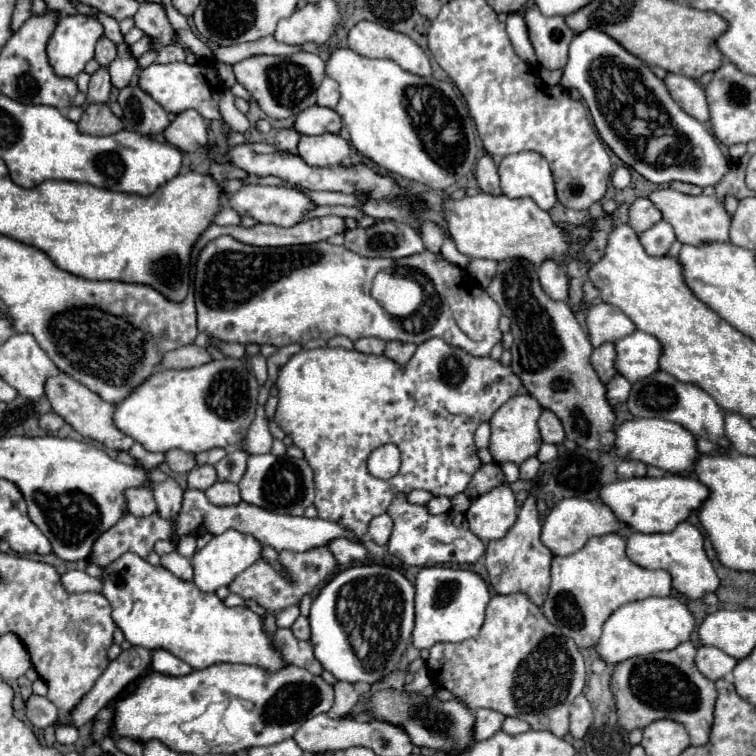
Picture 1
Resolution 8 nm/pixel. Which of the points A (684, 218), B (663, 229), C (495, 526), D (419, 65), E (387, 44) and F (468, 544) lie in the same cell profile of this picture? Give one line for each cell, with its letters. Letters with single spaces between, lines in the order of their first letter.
A
B
C
D E
F

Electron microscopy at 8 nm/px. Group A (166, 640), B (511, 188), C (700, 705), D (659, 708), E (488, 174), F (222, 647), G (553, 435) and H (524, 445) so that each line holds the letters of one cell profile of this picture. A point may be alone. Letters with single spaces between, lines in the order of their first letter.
A F
B
C D
E
G
H

